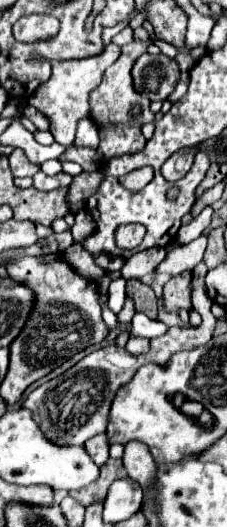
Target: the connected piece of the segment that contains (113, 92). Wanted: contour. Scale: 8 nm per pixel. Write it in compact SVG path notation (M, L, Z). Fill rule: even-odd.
M149 39L145 42L134 40L122 46L120 59L104 71L102 83L90 94L90 117L98 127L104 129L104 131L100 131L100 145L98 145L98 155L100 155L102 161L108 161L108 159L114 159L114 157L120 157L120 155L126 155L126 153L138 153L146 145L146 139L142 135L142 125L152 123L154 113L150 111L150 101L144 99L134 89L130 71L132 71L134 61L152 44L151 39ZM132 105L142 107L140 117L130 117Z

